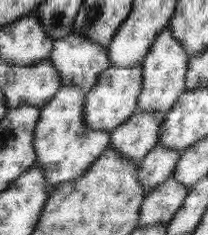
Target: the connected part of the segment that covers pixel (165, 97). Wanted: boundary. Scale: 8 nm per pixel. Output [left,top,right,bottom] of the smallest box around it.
[137,27,190,115]

